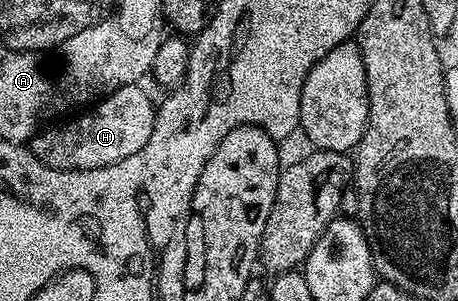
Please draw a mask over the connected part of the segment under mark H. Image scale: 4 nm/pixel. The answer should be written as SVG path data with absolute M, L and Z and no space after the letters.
M124 85L97 100L89 110L82 113L87 115L82 115L79 119L71 118L66 121L71 123L66 123L63 127L50 125L39 130L29 140L28 146L44 165L55 167L58 171L91 171L112 165L116 161L124 161L124 157L132 157L132 153L144 149L148 137L152 137L155 110L155 100L150 100L149 93L142 85Z

